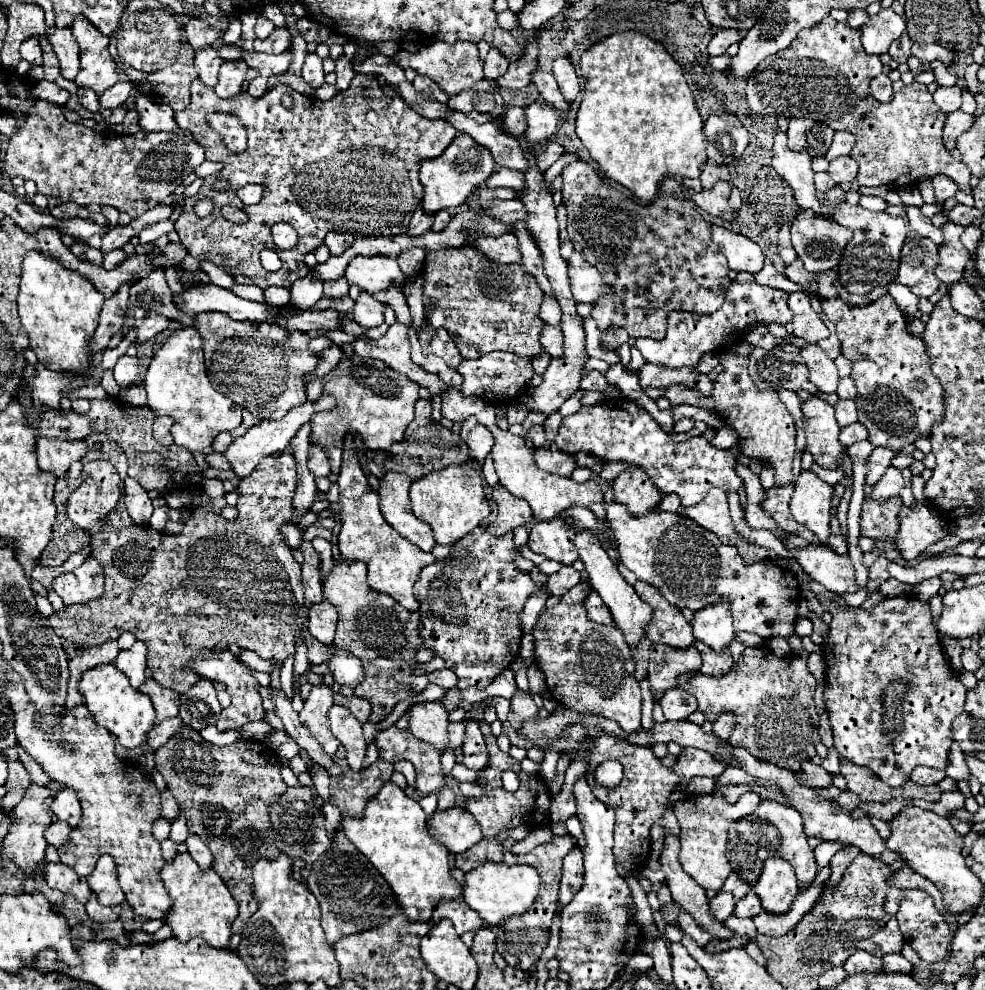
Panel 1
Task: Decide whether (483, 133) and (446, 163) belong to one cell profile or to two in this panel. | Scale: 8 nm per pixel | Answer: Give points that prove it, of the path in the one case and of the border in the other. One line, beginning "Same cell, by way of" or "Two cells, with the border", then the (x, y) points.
Two cells, with the border (458, 133), (468, 134), (475, 142), (489, 149), (498, 167)

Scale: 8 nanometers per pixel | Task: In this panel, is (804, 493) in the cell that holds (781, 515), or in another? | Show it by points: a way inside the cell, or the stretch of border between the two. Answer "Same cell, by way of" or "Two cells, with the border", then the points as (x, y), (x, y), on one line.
Two cells, with the border (794, 484), (794, 492), (790, 499), (790, 513), (792, 513), (799, 524), (811, 530), (822, 543)

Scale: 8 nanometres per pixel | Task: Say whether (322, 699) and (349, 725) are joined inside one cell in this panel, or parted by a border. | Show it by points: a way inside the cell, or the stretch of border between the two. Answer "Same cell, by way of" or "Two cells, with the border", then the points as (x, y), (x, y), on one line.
Two cells, with the border (334, 703), (334, 706), (329, 710), (328, 713), (329, 730), (331, 730), (333, 736), (335, 736), (335, 738), (339, 740), (340, 745)

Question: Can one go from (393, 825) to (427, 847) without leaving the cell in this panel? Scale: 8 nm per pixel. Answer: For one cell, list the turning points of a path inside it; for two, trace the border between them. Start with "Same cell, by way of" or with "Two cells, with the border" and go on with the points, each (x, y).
Same cell, by way of (411, 833)

